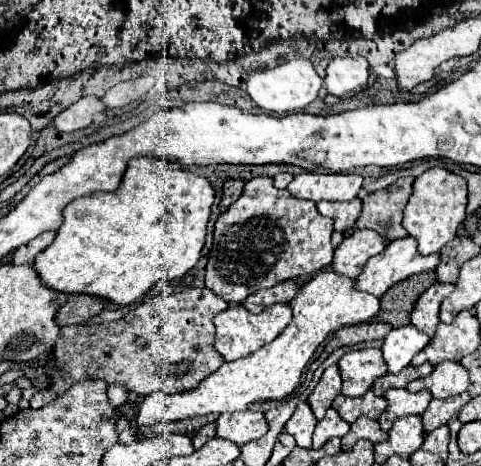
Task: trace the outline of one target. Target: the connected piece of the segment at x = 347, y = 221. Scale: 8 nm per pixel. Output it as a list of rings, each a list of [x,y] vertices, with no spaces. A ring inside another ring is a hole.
[[[355,198],[351,202],[327,202],[321,200],[317,202],[317,210],[323,216],[329,216],[333,220],[333,228],[339,232],[347,232],[355,226],[355,220],[359,218],[361,212],[361,200]]]

